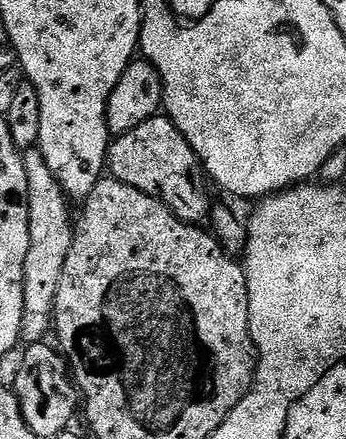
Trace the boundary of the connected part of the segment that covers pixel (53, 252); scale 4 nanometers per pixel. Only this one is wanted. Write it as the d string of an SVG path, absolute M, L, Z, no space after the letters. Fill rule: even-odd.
M26 148L23 153L25 170L27 171L27 187L29 196L29 226L31 227L31 247L27 247L25 260L25 286L23 287L23 321L21 335L26 342L37 343L45 331L53 324L53 304L59 291L59 275L63 275L63 263L67 263L67 255L71 251L74 218L69 218L70 198L66 197L61 184L51 175L51 167L41 157L40 149Z

